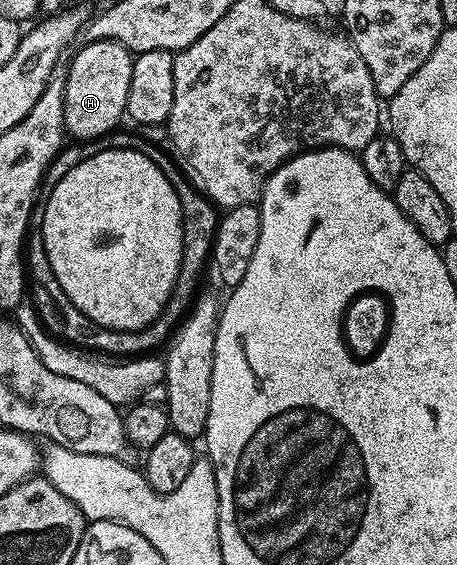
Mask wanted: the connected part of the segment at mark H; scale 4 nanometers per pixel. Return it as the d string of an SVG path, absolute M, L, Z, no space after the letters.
M85 42L64 75L65 133L73 140L101 140L114 133L126 117L134 55L122 42Z

